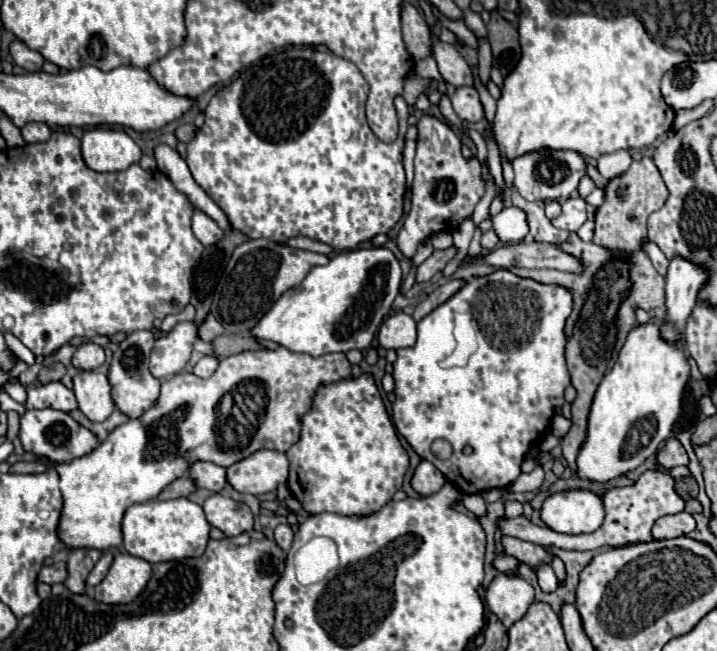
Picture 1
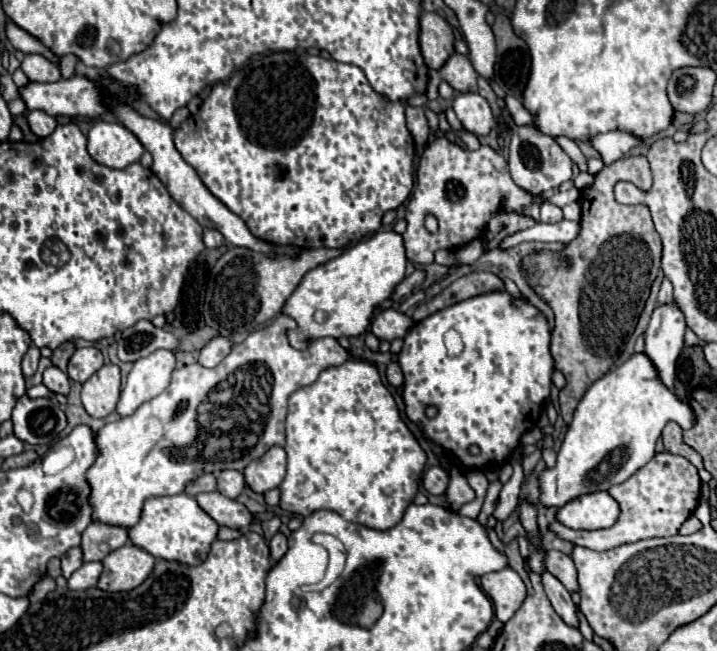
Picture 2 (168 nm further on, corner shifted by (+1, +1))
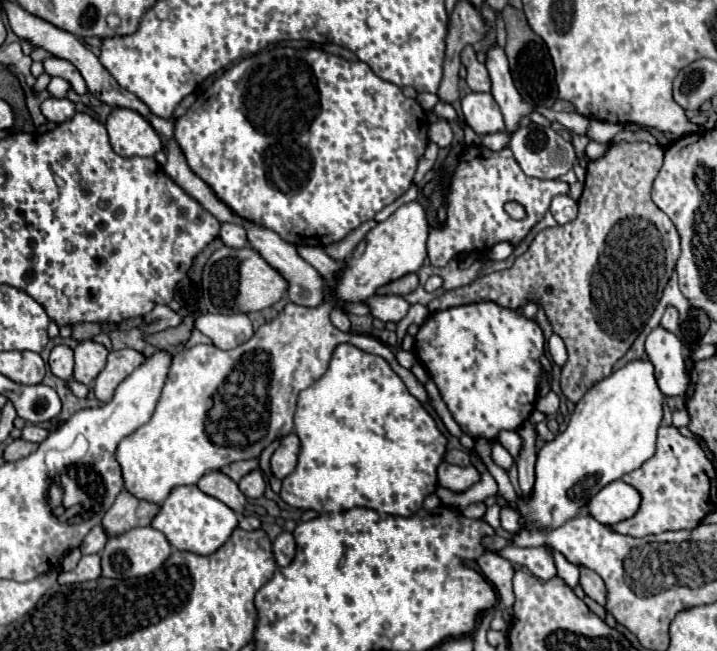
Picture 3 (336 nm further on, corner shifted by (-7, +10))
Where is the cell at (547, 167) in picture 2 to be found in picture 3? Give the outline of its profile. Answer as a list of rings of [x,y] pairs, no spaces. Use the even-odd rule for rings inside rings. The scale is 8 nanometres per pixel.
[[[537,123],[521,125],[511,135],[509,147],[511,147],[513,155],[515,155],[515,161],[523,169],[523,173],[529,175],[529,177],[537,177],[537,179],[557,179],[557,177],[565,175],[569,169],[573,169],[573,163],[577,159],[573,143],[565,141],[551,127],[543,127],[543,125],[537,125]]]

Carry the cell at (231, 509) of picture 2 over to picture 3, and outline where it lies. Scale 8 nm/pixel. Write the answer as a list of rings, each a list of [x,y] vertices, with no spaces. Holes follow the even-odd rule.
[[[213,471],[213,473],[205,475],[205,477],[201,477],[201,481],[197,483],[197,487],[199,487],[203,493],[207,493],[207,495],[219,499],[219,501],[223,501],[223,503],[225,503],[227,507],[231,507],[237,515],[243,513],[245,503],[247,503],[245,495],[239,491],[237,483],[231,481],[231,479],[229,479],[227,475],[223,475],[221,471]]]

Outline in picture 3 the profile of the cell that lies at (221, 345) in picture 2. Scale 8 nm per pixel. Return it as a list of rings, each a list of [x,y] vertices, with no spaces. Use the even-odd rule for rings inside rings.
[[[243,313],[235,315],[203,315],[195,327],[207,335],[219,349],[235,349],[253,337],[251,321]]]

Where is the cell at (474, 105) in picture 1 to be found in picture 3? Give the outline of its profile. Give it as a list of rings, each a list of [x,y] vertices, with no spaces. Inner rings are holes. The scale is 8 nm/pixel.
[[[469,93],[461,99],[465,123],[477,133],[499,133],[505,129],[503,113],[491,93]]]

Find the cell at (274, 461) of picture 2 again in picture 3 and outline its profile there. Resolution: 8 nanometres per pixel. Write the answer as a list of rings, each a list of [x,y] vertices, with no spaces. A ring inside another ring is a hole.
[[[295,433],[285,435],[275,453],[271,455],[271,473],[277,479],[285,479],[297,465],[297,453],[299,453],[297,435]]]

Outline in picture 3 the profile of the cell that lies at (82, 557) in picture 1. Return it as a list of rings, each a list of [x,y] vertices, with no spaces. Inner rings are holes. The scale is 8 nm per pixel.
[[[121,491],[113,507],[103,515],[101,527],[107,537],[117,537],[135,527],[149,525],[157,509],[159,505],[149,505],[149,501],[137,501],[135,497],[129,497],[129,493]]]

